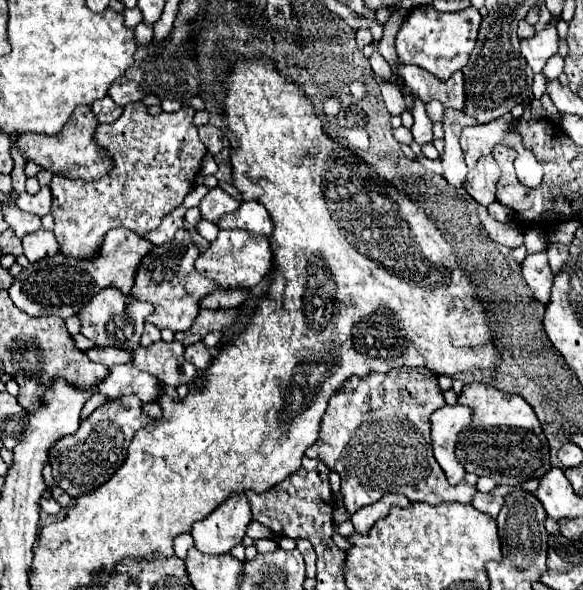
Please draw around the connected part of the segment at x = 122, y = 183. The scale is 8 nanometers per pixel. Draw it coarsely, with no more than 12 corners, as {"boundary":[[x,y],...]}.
{"boundary":[[143,102],[97,126],[113,156],[93,182],[53,176],[65,256],[111,228],[151,232],[207,154],[195,108]]}

